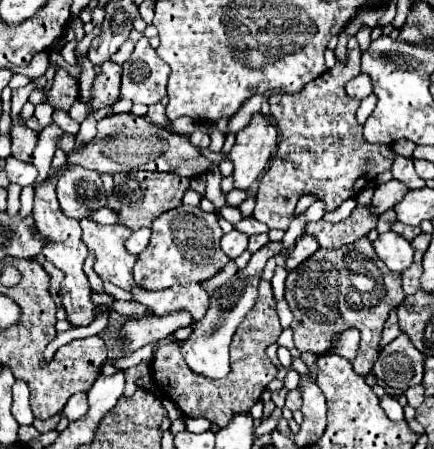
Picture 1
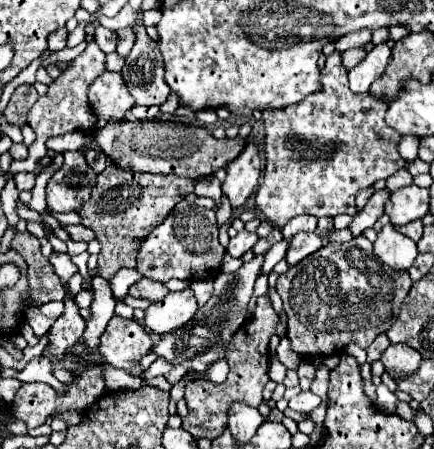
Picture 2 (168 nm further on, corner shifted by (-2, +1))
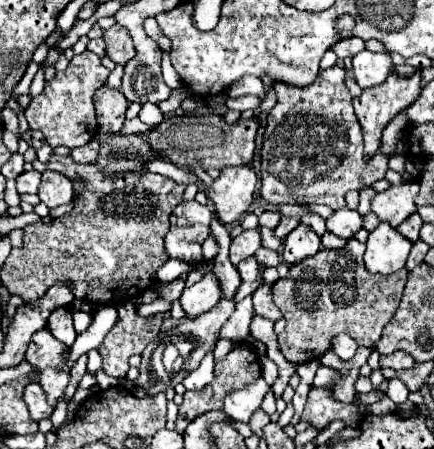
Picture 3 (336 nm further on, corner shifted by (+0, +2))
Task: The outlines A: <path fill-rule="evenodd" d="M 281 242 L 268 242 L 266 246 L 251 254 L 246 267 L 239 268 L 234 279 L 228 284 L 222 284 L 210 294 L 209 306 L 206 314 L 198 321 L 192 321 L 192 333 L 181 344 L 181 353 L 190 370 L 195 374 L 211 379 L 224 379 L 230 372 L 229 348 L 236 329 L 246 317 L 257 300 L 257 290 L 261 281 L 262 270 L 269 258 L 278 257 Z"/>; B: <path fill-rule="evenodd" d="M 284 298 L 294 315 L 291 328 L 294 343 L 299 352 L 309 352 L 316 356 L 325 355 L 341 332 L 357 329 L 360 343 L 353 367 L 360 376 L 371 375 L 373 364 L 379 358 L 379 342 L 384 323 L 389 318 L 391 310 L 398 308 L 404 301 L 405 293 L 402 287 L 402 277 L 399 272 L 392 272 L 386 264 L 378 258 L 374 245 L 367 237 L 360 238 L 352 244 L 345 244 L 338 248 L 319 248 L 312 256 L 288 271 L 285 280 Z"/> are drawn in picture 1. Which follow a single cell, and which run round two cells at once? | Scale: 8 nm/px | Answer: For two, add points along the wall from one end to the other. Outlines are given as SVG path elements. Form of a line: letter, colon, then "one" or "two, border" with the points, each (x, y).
A: one
B: one

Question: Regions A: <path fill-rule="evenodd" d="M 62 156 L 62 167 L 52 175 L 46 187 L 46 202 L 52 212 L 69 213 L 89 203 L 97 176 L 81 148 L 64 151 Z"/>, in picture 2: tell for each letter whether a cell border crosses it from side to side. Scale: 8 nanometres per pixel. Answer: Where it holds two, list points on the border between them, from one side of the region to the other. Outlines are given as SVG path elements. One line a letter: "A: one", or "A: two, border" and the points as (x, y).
A: one

